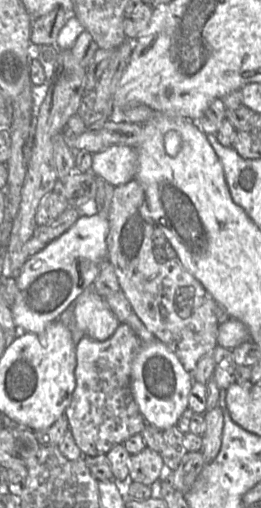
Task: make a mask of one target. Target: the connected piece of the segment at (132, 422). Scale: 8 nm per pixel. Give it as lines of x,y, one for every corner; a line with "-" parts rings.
120,323
115,333
104,341
97,341
85,335
76,344
76,387
71,402
65,410
75,443
83,456
106,454
115,445
122,444
131,436
141,433
146,421
141,414
131,390
131,368
137,352
143,346
139,336
127,323

